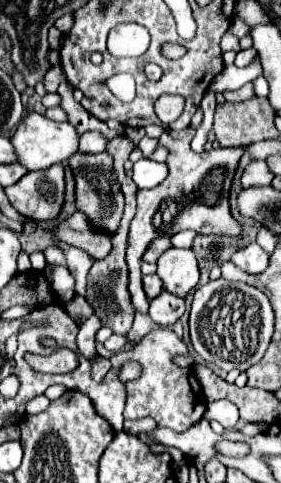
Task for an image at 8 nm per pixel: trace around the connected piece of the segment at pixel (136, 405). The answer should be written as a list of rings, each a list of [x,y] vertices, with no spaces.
[[[161,327],[143,336],[141,342],[135,344],[131,352],[117,352],[109,358],[113,364],[111,378],[113,374],[117,374],[119,366],[127,360],[137,360],[143,366],[141,378],[127,382],[125,418],[151,416],[157,422],[157,426],[165,426],[175,432],[183,432],[203,418],[205,398],[201,396],[201,386],[197,378],[191,374],[191,370],[183,370],[171,362],[171,358],[181,352],[187,352],[187,346],[183,344],[183,340],[173,330],[169,330],[169,327]]]

